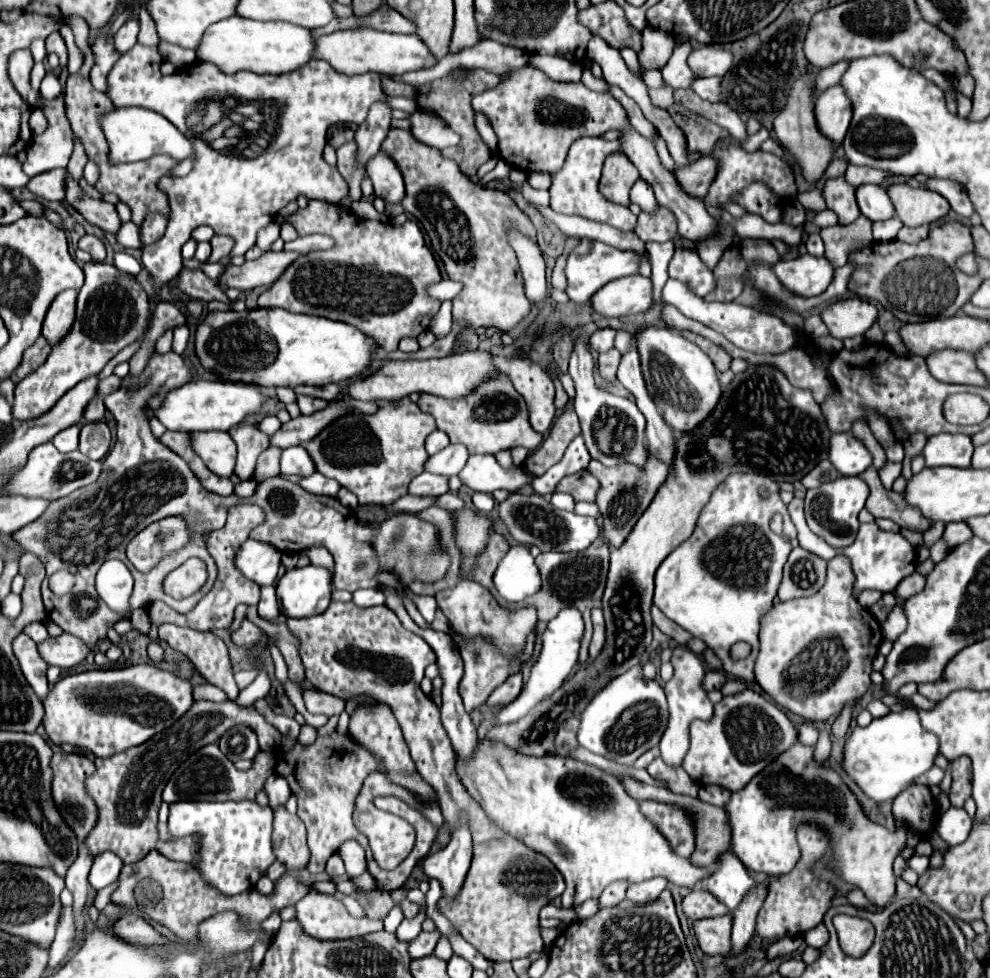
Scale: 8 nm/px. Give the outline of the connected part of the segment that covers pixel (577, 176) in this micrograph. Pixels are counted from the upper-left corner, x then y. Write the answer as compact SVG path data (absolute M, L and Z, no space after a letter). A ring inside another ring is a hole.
M582 137L580 141L574 141L568 151L564 167L558 173L552 173L550 207L556 213L582 215L586 219L612 225L620 231L632 231L632 227L636 225L637 216L628 207L606 201L599 192L600 171L602 171L604 159L618 151L622 151L620 141L606 141L602 137Z

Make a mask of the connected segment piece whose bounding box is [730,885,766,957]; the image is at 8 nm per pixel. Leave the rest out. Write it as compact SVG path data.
M756 885L756 889L748 895L748 901L740 905L740 909L734 911L734 925L732 925L732 949L730 953L736 957L744 953L748 941L754 935L756 927L756 915L766 897L766 889L762 885Z

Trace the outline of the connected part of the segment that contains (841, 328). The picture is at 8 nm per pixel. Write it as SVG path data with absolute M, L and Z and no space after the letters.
M842 299L822 311L822 321L832 337L844 341L848 337L864 335L866 329L878 321L878 309L862 299Z

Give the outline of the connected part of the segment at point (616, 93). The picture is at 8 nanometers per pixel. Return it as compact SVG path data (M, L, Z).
M608 85L608 91L610 91L610 95L612 95L614 99L618 99L618 101L622 103L622 107L628 111L632 127L634 127L640 135L644 135L646 139L652 139L652 141L654 141L654 135L656 135L658 131L656 131L656 127L642 115L642 111L638 109L638 105L636 105L620 87L616 87L616 85Z

